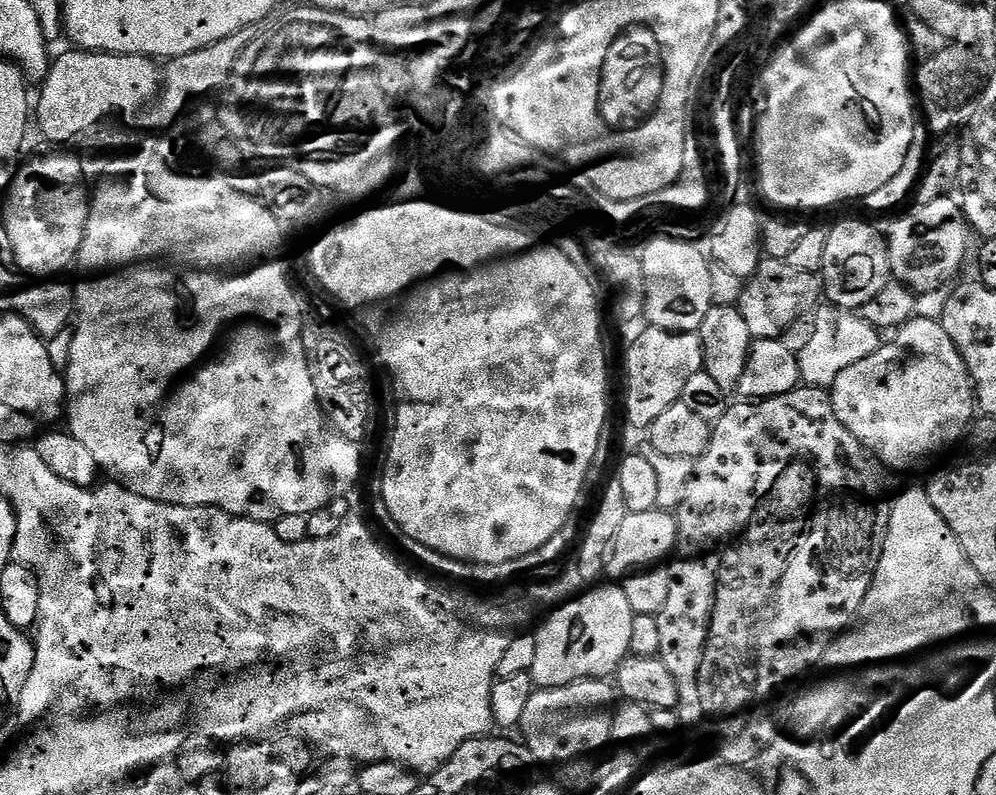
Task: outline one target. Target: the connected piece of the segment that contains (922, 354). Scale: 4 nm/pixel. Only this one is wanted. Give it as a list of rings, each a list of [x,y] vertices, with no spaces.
[[[913,318],[895,333],[893,344],[881,343],[880,349],[862,362],[854,362],[838,374],[832,383],[830,395],[842,426],[850,430],[871,455],[889,469],[912,468],[923,460],[931,458],[935,452],[956,444],[964,436],[972,415],[977,415],[978,401],[972,382],[972,375],[964,361],[960,348],[950,338],[943,323],[936,320]]]

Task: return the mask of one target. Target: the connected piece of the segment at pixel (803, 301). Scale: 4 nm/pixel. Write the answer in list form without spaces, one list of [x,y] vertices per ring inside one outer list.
[[[764,258],[753,276],[747,277],[738,307],[756,340],[779,340],[794,322],[809,315],[820,296],[822,300],[822,280],[817,273],[794,270],[787,260]]]

